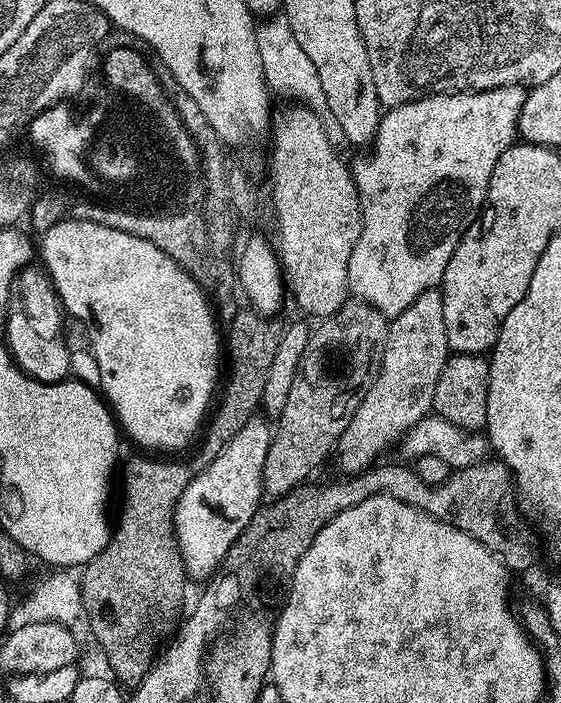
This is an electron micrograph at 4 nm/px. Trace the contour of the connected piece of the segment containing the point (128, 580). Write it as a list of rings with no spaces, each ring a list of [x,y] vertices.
[[[136,456],[124,468],[124,493],[120,496],[120,517],[115,517],[110,538],[100,553],[83,565],[79,573],[80,607],[83,615],[92,623],[92,632],[112,667],[111,675],[121,685],[135,686],[147,674],[154,663],[152,657],[152,636],[148,631],[155,624],[168,620],[180,608],[180,587],[186,581],[184,560],[180,557],[180,547],[176,545],[176,532],[172,529],[172,509],[182,490],[192,481],[193,469],[184,464],[175,464],[172,458],[147,460]]]

